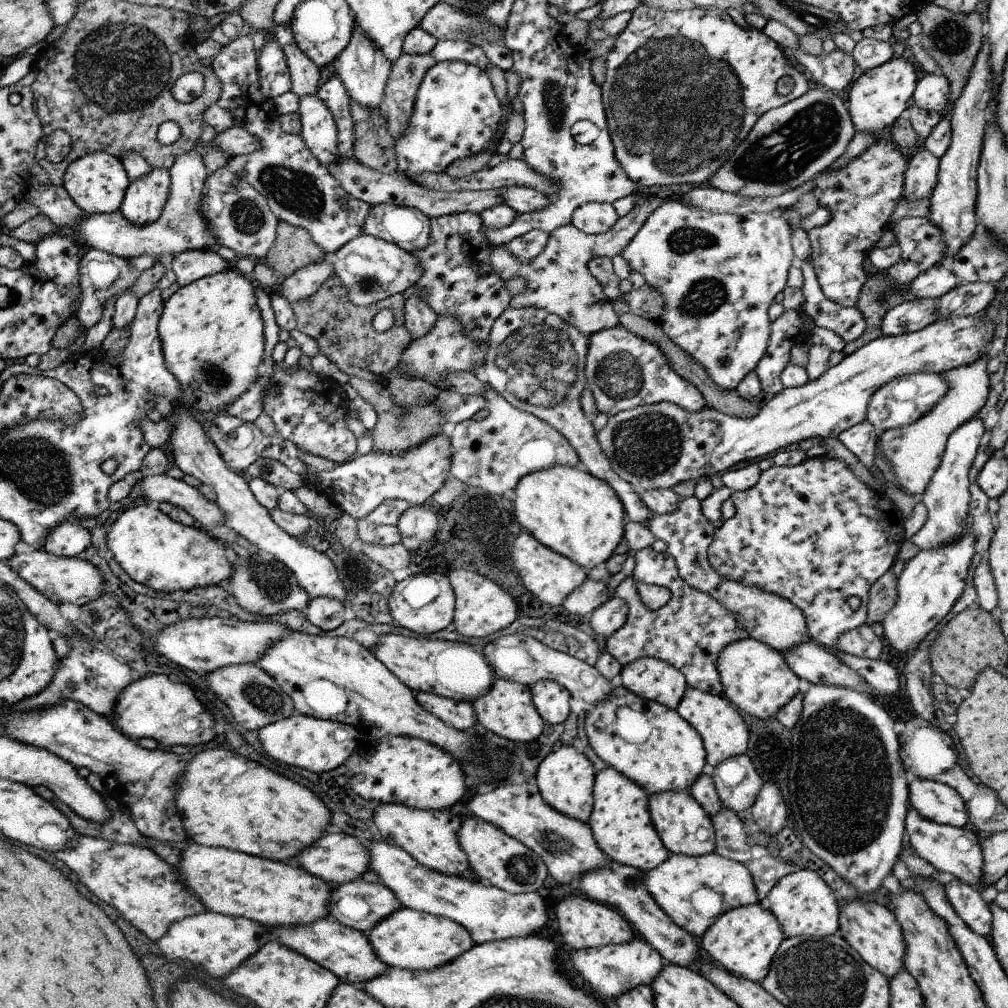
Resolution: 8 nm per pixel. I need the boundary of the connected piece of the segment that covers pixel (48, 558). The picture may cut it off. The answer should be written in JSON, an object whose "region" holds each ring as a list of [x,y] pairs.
{"region":[[[43,548],[33,551],[31,554],[15,554],[7,562],[20,578],[23,578],[30,586],[41,592],[57,606],[65,602],[86,605],[99,600],[102,596],[102,574],[92,566],[92,562],[79,557],[61,557],[45,551]]]}

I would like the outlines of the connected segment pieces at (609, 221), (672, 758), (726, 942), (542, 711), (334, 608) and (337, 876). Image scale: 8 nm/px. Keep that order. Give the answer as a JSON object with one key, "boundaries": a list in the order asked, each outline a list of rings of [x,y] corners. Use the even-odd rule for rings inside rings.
{"boundaries":[[[[589,202],[579,206],[571,216],[571,223],[582,232],[589,235],[610,230],[619,219],[613,203]]],[[[618,681],[613,683],[613,686],[611,693],[603,701],[597,702],[584,719],[584,730],[594,752],[608,768],[612,767],[628,777],[645,789],[648,795],[664,791],[690,790],[692,783],[702,772],[708,770],[706,751],[700,734],[678,714],[678,711],[659,702],[638,697]]],[[[759,903],[723,912],[701,937],[702,948],[718,966],[757,983],[768,974],[772,957],[786,938],[777,918],[769,909],[761,908]]],[[[540,679],[530,687],[532,702],[545,722],[550,724],[564,723],[565,718],[568,718],[568,715],[571,713],[570,705],[568,705],[571,698],[569,690],[564,688],[564,686],[562,686],[558,681],[550,679]]],[[[316,597],[304,608],[306,618],[322,630],[332,630],[344,622],[346,604],[330,597]]],[[[346,833],[327,834],[320,841],[317,841],[310,849],[303,851],[294,858],[294,864],[300,868],[310,871],[313,875],[318,875],[325,881],[334,885],[344,885],[362,879],[362,875],[370,870],[371,854],[357,837]]]]}

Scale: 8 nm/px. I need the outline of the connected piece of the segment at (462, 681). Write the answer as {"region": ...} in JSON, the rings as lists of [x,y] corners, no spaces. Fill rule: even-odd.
{"region":[[[406,632],[404,634],[391,633],[378,637],[372,654],[408,688],[411,688],[414,693],[431,692],[455,701],[470,701],[473,703],[480,695],[486,694],[494,680],[496,680],[493,668],[490,668],[481,651],[476,650],[471,645],[457,643],[456,641],[445,641],[436,638],[432,640],[429,637],[416,636]]]}

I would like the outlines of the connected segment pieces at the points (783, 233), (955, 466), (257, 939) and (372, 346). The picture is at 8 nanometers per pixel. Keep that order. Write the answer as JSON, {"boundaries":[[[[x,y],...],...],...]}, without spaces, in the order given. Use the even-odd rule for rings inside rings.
{"boundaries":[[[[664,201],[648,218],[644,221],[642,228],[638,230],[636,236],[628,243],[621,254],[631,267],[632,271],[638,271],[646,279],[646,284],[652,285],[662,296],[665,302],[665,311],[656,322],[668,335],[668,338],[679,346],[684,352],[692,356],[693,360],[704,367],[704,370],[712,377],[716,384],[723,389],[732,390],[742,382],[742,379],[755,370],[758,362],[766,352],[768,341],[771,338],[770,325],[768,319],[768,308],[773,304],[778,292],[783,292],[787,286],[790,267],[796,263],[795,254],[791,243],[791,228],[800,227],[800,214],[790,208],[780,212],[769,213],[748,213],[747,215],[733,215],[730,213],[711,213],[701,211],[692,207],[687,207],[678,201]]],[[[980,418],[969,420],[959,426],[947,440],[940,466],[932,475],[927,489],[923,492],[924,506],[927,508],[927,519],[924,526],[911,536],[912,541],[921,551],[939,549],[940,547],[955,543],[969,530],[969,502],[971,492],[969,489],[969,470],[973,460],[978,454],[980,441],[983,439],[986,428]]],[[[206,911],[175,922],[168,934],[162,937],[162,940],[158,940],[158,946],[168,960],[184,958],[190,960],[192,964],[202,966],[210,976],[224,978],[234,973],[270,940],[271,932],[262,923],[244,917],[231,917]]],[[[332,274],[312,296],[291,304],[297,318],[295,328],[304,332],[310,340],[314,339],[318,343],[319,352],[350,378],[374,385],[381,381],[380,377],[396,368],[402,351],[405,351],[412,339],[411,332],[405,325],[405,299],[402,293],[396,293],[384,300],[360,306],[348,298],[348,293],[341,278]],[[384,308],[392,308],[394,324],[389,330],[378,332],[374,329],[372,320]]]]}

